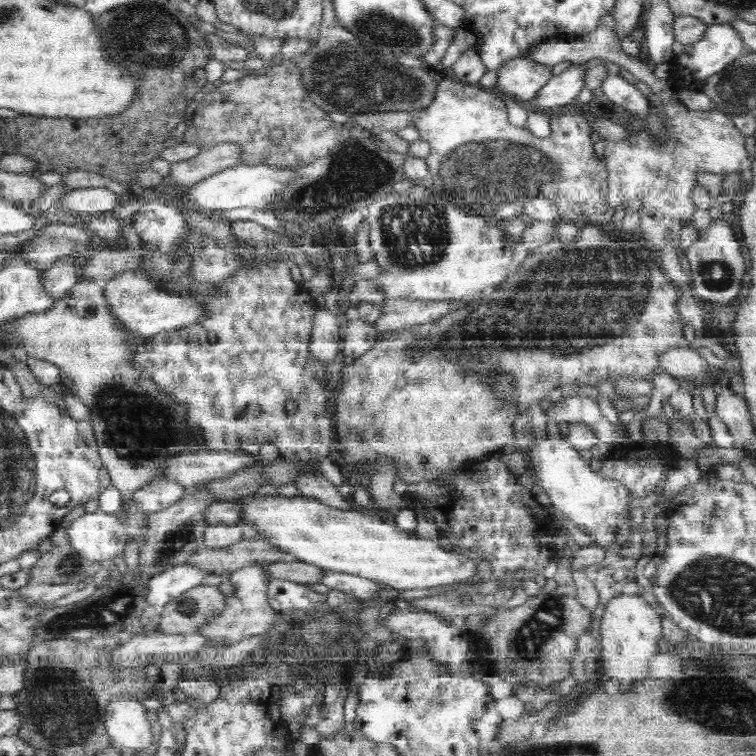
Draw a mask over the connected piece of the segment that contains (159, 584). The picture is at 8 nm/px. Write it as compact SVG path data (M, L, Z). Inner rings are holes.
M191 562L170 566L148 580L146 602L161 609L188 590L202 586L208 574L210 572Z

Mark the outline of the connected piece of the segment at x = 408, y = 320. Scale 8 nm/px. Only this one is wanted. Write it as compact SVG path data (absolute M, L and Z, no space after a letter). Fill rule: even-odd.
M386 299L382 304L382 318L379 318L374 325L380 333L384 330L424 324L446 314L448 310L454 310L458 304L459 301L424 303L406 299Z

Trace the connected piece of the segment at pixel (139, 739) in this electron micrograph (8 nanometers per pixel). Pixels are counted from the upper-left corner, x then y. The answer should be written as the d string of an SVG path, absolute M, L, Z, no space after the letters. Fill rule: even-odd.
M134 697L114 699L107 706L105 727L111 744L128 750L146 750L157 741L150 729L148 709Z

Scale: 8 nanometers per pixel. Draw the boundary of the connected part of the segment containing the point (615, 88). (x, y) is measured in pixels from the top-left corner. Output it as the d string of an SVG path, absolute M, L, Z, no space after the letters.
M610 75L601 84L604 97L610 100L615 106L622 106L626 112L631 112L632 116L638 116L642 120L650 118L650 101L648 97L630 82L620 75Z

